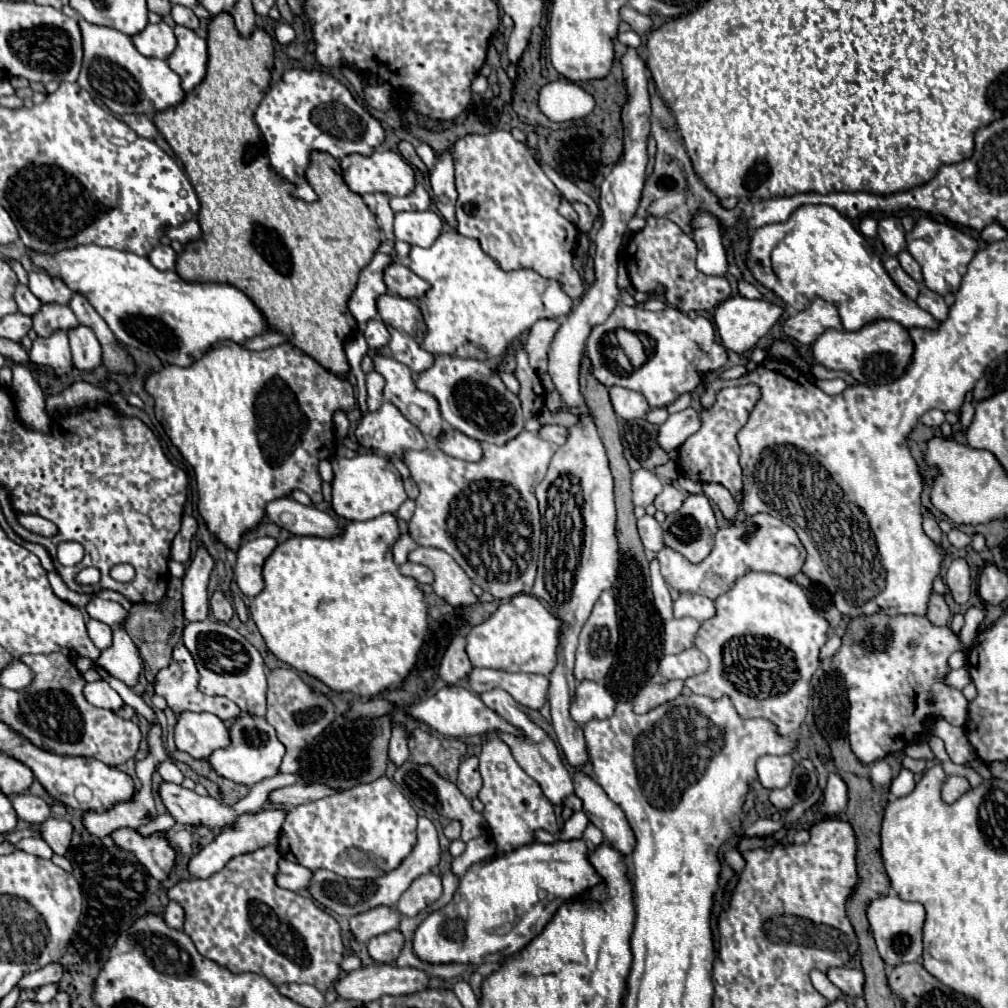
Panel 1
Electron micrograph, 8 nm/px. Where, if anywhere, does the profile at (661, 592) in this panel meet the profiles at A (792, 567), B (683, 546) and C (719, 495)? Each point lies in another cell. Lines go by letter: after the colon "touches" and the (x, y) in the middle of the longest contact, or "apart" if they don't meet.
A: touches (662, 574)
B: apart
C: apart

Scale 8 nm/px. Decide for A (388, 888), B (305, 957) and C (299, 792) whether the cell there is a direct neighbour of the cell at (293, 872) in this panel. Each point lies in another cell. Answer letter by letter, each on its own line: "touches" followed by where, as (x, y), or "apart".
A: touches (308, 882)
B: touches (281, 887)
C: apart

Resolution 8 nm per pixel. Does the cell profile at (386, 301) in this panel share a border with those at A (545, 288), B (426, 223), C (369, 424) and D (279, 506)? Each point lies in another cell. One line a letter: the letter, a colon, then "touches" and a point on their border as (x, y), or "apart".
A: touches (423, 319)
B: apart
C: apart
D: apart

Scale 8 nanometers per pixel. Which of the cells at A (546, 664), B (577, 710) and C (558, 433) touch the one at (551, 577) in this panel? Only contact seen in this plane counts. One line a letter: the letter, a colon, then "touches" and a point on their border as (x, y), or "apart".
A: touches (559, 627)
B: touches (569, 707)
C: touches (565, 439)

